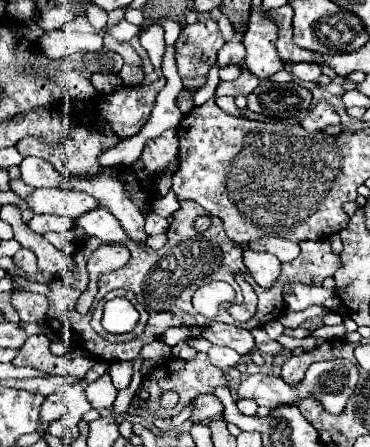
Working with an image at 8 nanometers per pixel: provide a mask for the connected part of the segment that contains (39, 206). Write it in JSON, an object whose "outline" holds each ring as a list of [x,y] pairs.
{"outline":[[[36,188],[24,196],[24,206],[34,214],[58,214],[66,218],[78,218],[92,208],[98,208],[98,200],[86,196],[86,192],[74,192],[66,188]]]}

